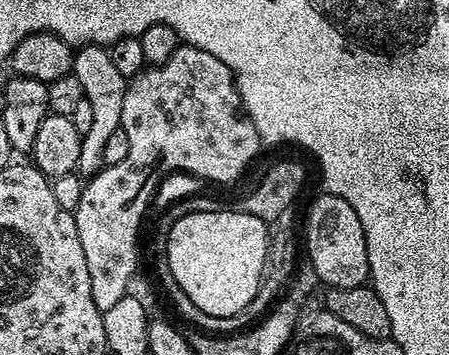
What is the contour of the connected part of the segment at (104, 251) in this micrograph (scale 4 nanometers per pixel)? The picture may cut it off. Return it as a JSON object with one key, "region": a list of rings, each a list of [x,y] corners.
{"region":[[[186,43],[180,44],[179,48],[173,51],[173,55],[169,55],[169,59],[165,59],[165,63],[144,68],[142,73],[138,73],[128,80],[125,103],[121,106],[121,128],[125,131],[125,135],[129,135],[129,155],[125,155],[125,159],[121,159],[121,163],[104,165],[98,173],[92,176],[84,184],[80,202],[77,203],[74,210],[77,235],[81,235],[81,251],[85,251],[85,263],[89,263],[93,303],[97,303],[97,307],[102,310],[113,307],[113,303],[117,303],[117,299],[128,296],[127,284],[130,283],[131,276],[134,275],[135,268],[139,265],[139,224],[142,223],[143,216],[147,213],[147,204],[154,199],[155,192],[159,189],[159,180],[169,176],[170,173],[192,173],[193,176],[204,177],[207,181],[235,181],[246,171],[247,164],[258,155],[259,148],[261,148],[259,132],[244,110],[243,100],[240,99],[235,86],[235,77],[215,55],[209,55],[207,51],[201,51]]]}

